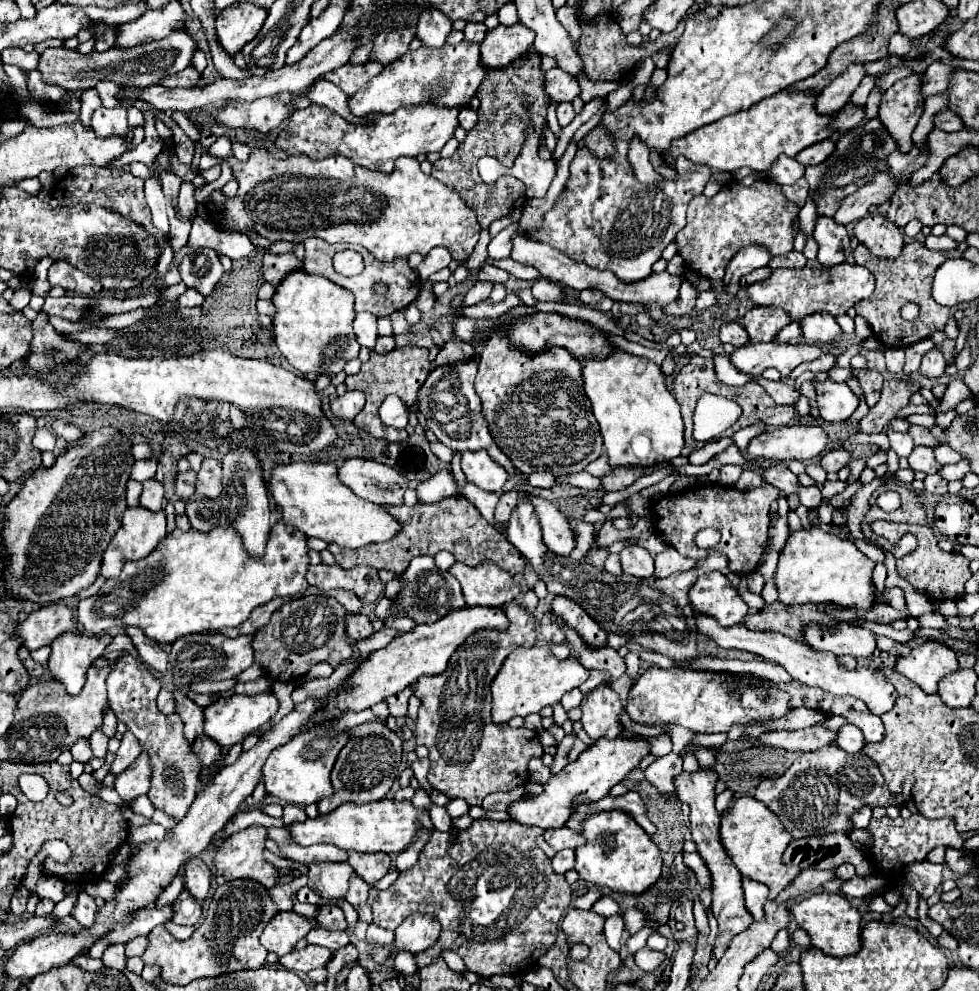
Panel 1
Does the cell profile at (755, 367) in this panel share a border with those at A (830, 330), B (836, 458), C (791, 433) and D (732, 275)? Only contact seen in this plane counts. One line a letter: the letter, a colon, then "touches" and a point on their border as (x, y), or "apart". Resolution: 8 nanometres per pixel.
A: touches (816, 344)
B: apart
C: apart
D: apart

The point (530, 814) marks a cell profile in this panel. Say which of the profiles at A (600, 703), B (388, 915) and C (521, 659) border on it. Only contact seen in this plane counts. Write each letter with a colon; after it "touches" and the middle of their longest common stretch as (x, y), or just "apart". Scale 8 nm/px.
A: touches (606, 737)
B: touches (527, 824)
C: apart

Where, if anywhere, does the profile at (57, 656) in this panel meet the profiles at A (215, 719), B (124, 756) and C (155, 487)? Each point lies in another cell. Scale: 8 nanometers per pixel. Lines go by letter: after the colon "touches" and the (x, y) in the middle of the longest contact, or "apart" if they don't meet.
A: apart
B: apart
C: apart

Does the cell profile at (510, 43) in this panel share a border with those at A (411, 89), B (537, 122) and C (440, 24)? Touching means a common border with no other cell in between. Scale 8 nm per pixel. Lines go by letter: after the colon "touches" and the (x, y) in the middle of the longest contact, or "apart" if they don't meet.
A: touches (480, 58)
B: touches (512, 62)
C: apart

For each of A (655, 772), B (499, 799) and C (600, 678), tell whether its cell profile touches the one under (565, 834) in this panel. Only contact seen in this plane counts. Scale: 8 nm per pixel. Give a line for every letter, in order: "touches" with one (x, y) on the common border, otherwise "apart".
A: apart
B: apart
C: apart

